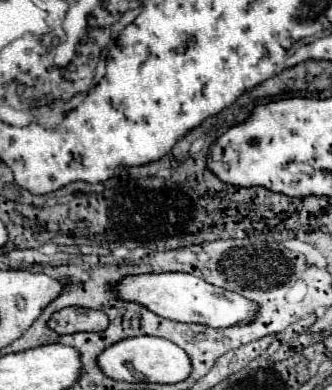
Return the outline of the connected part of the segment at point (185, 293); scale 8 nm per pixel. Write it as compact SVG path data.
M185 272L123 276L115 284L115 294L119 300L137 302L161 318L169 318L177 322L195 322L213 328L227 328L233 326L235 322L249 322L255 314L255 304L245 300L243 296L211 286L203 278Z

